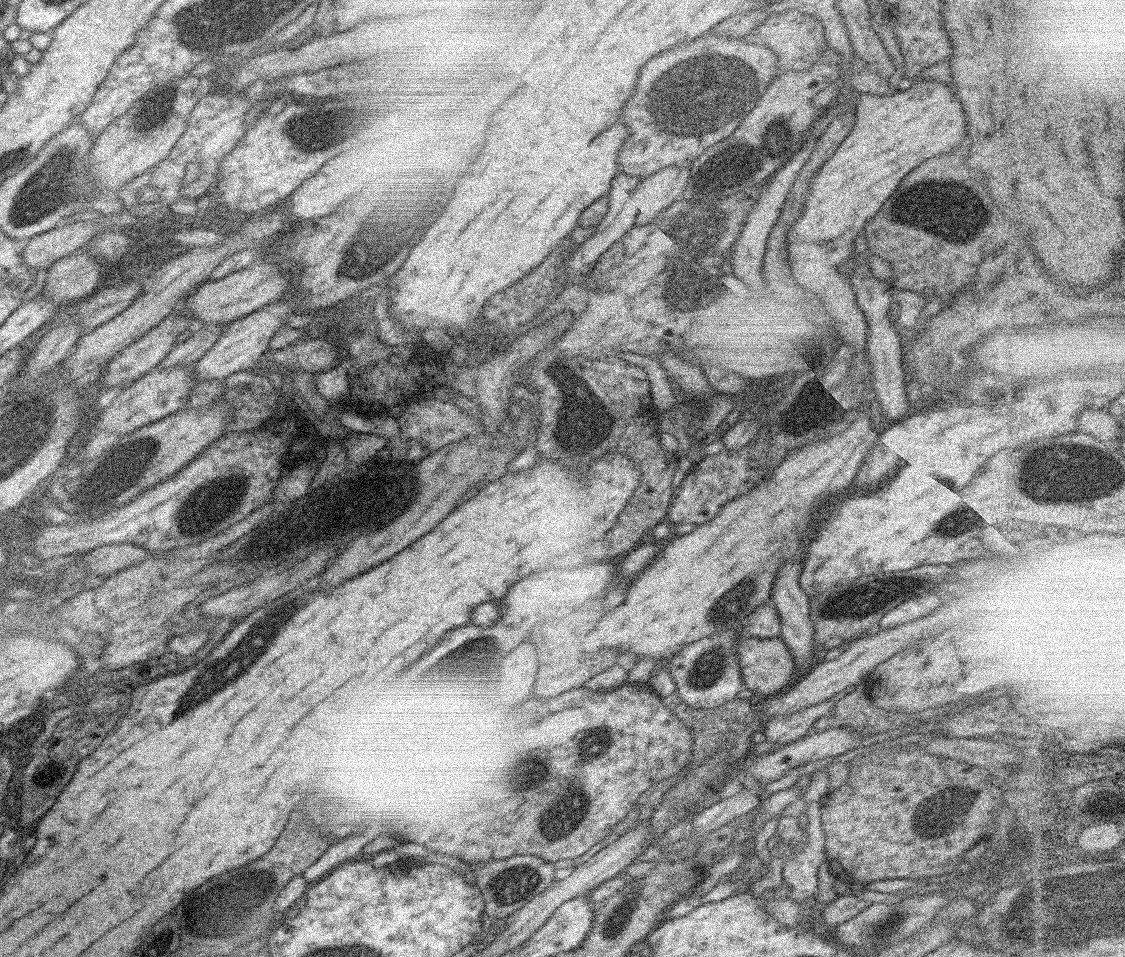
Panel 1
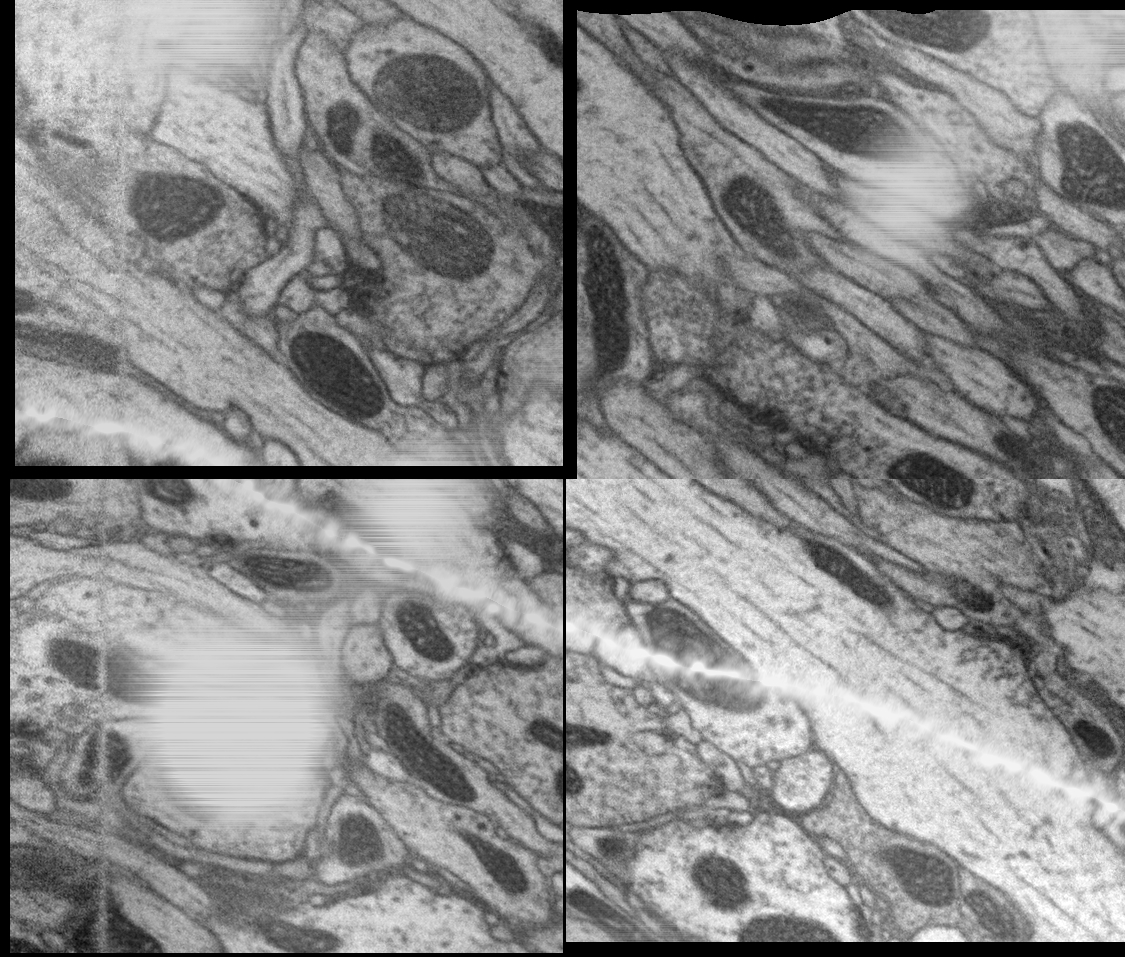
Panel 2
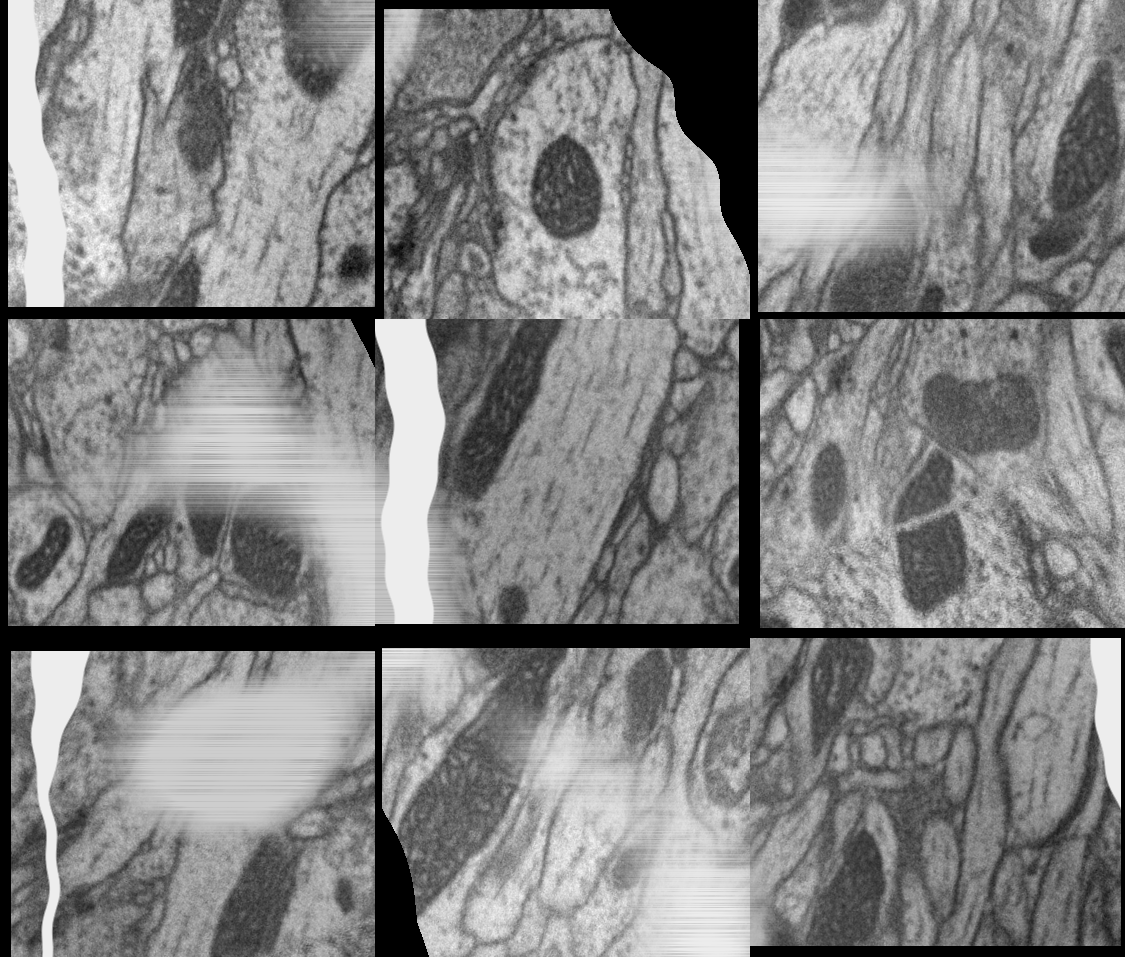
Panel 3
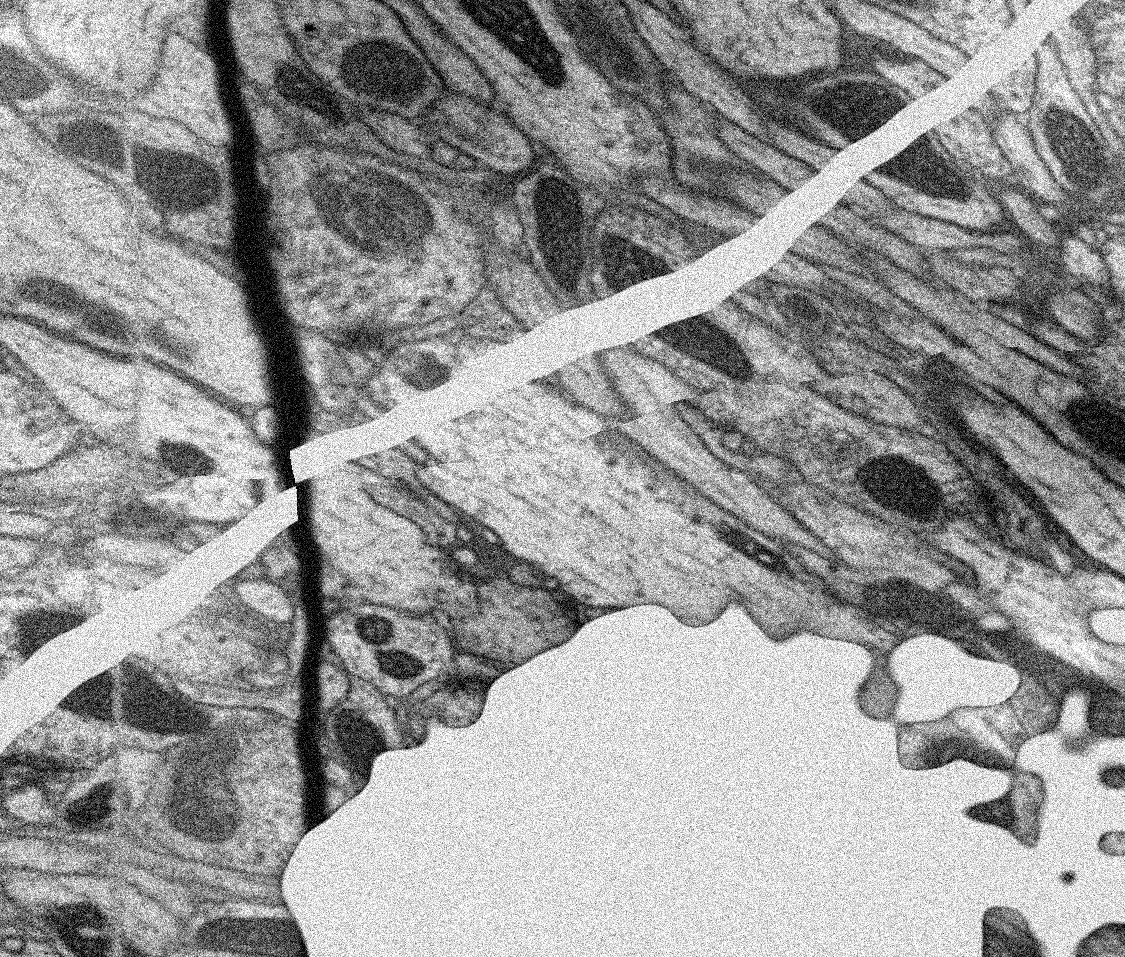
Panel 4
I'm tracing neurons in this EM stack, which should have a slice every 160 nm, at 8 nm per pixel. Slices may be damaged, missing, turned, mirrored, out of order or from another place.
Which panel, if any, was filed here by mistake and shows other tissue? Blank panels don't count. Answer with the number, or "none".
none

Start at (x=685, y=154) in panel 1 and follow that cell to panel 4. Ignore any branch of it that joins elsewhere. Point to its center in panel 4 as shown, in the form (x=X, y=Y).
(x=355, y=44)

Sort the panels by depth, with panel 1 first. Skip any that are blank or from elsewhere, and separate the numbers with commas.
1, 2, 4, 3

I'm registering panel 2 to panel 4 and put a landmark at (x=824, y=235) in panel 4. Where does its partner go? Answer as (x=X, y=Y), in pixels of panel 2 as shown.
(x=828, y=234)

